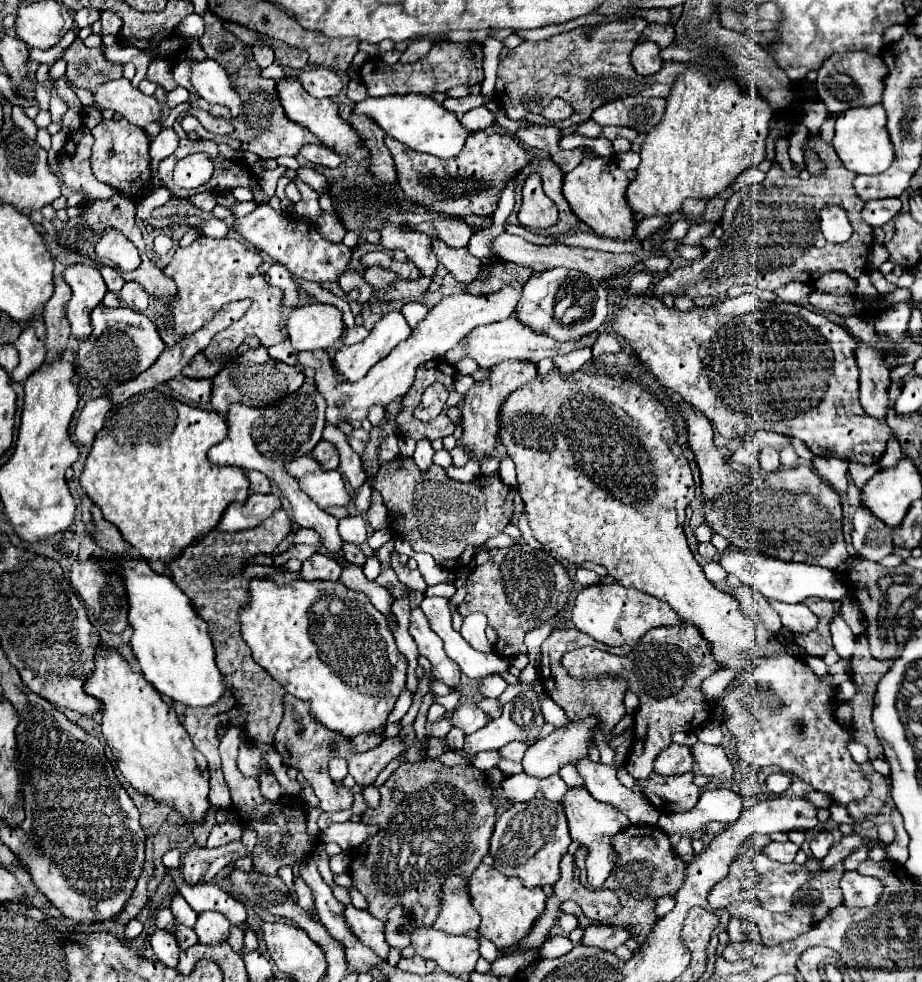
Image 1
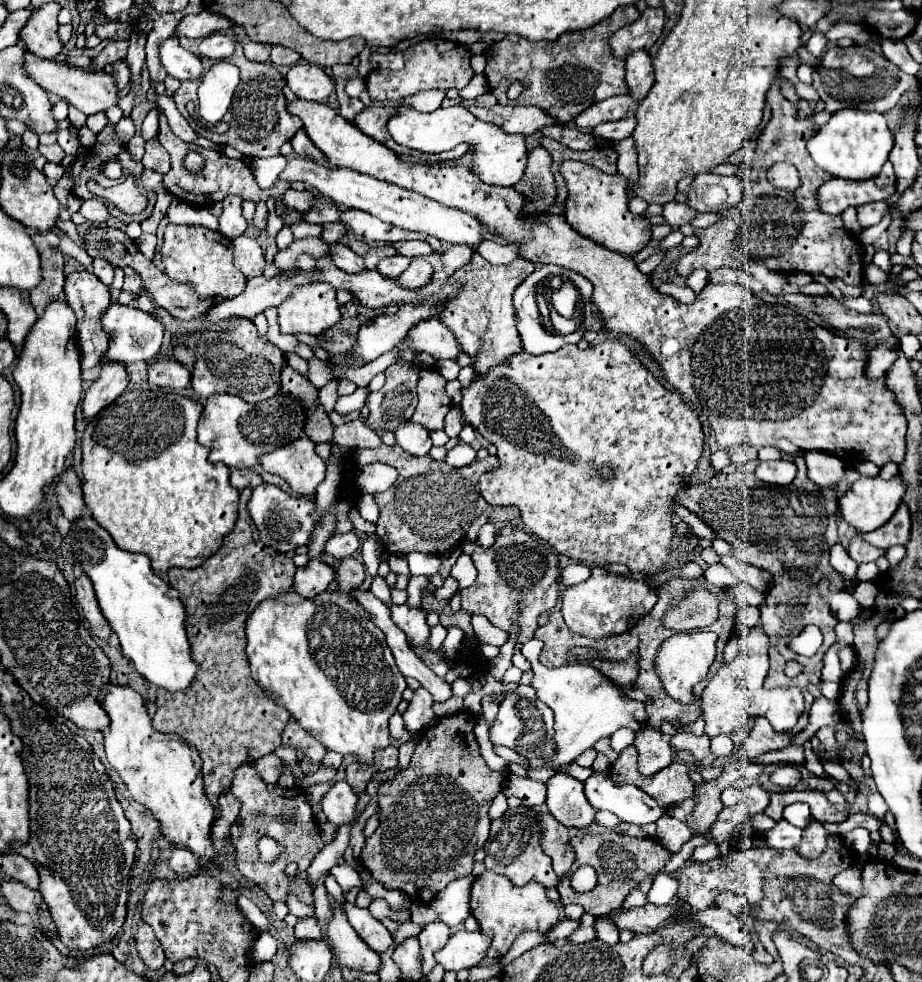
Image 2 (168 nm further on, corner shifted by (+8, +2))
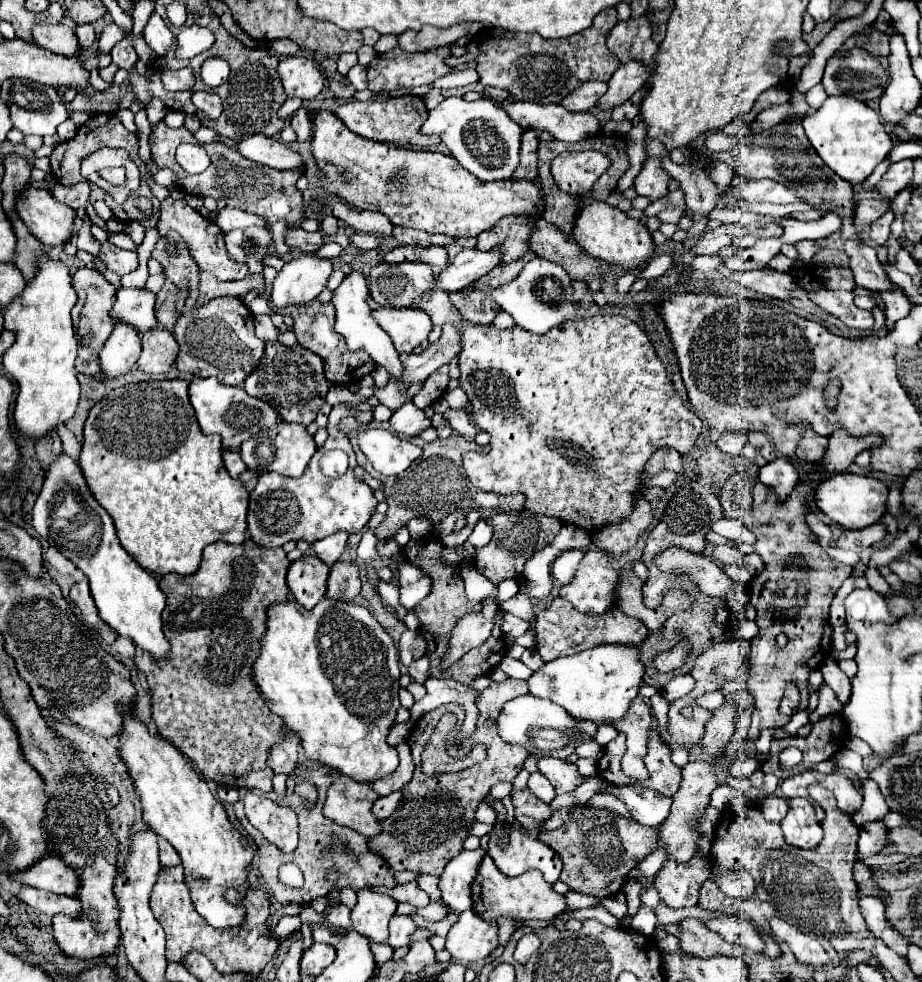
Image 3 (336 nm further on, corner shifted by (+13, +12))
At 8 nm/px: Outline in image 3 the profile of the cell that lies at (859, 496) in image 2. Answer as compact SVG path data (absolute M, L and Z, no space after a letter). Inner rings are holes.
M839 473L825 479L815 491L815 503L819 509L839 523L845 529L863 529L877 523L887 511L887 485L879 479L867 475L853 475L853 473Z

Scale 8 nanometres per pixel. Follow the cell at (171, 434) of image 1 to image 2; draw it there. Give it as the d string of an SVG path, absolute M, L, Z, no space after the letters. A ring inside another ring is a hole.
M128 391L124 395L120 395L114 403L110 403L106 409L102 409L86 427L84 435L82 435L82 479L84 479L84 501L88 505L88 509L92 511L92 517L112 535L112 539L116 541L116 545L124 551L130 553L144 553L150 557L152 561L152 569L156 573L166 573L172 567L180 567L180 569L194 569L198 567L206 557L210 557L214 551L218 551L222 547L222 541L226 537L226 533L230 533L230 529L234 529L236 519L238 519L238 489L234 489L230 485L230 469L224 463L210 463L208 455L210 451L198 443L196 439L196 425L202 413L202 405L190 397L184 395L176 395L176 393L166 393L166 391Z

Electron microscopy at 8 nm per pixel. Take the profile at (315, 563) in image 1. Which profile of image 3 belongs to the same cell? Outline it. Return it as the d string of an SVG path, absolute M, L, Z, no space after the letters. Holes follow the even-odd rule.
M303 555L299 561L293 561L287 571L287 585L293 597L305 607L313 609L327 591L329 565L315 555Z

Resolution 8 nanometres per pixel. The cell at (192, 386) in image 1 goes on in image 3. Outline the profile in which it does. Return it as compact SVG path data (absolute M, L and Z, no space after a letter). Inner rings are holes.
M165 329L149 331L149 335L141 335L141 345L143 345L143 351L141 351L141 357L137 359L137 367L143 373L161 375L175 365L179 345L169 331Z

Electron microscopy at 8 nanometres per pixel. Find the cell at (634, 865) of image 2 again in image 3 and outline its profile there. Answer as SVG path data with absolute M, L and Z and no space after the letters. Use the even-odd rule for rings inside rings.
M601 817L601 819L581 819L539 833L539 839L559 853L563 861L563 875L559 877L569 889L593 897L611 897L623 889L629 871L657 849L657 831L653 827L639 825L625 817Z

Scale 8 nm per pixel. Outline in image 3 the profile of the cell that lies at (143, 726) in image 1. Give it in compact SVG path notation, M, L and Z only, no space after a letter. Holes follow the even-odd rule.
M131 713L123 717L117 753L141 797L143 821L151 831L165 837L181 855L185 881L191 887L195 909L213 927L241 925L245 911L227 903L223 891L227 887L239 891L247 887L247 869L253 859L253 849L231 825L221 801L213 797L207 783L171 739L151 735L147 725Z

